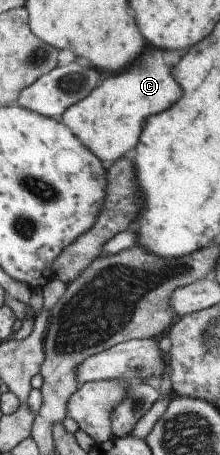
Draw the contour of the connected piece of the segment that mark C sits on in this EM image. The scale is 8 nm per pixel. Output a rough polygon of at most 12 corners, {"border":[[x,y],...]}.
{"border":[[154,48],[60,119],[104,162],[184,90]]}

